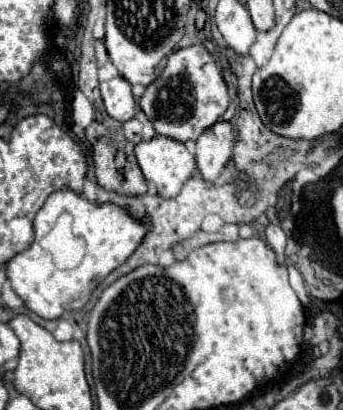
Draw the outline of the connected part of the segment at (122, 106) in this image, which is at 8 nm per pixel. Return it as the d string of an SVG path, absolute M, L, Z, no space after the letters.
M115 77L101 83L101 95L107 113L117 121L129 121L135 115L135 99L131 95L131 85L123 77Z

